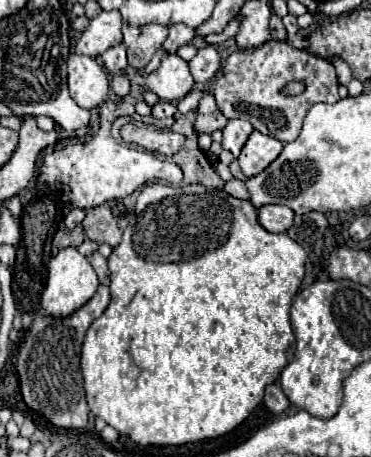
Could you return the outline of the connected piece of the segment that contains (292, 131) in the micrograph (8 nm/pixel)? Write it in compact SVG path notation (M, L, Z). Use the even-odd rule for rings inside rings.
M269 40L255 50L233 52L225 62L223 72L215 78L213 88L217 106L221 108L225 118L229 118L227 126L223 128L221 146L237 158L243 144L251 136L253 128L281 142L293 142L299 136L303 118L313 104L317 102L335 104L339 100L337 86L339 84L335 78L335 68L331 66L331 62L307 50L297 50L287 42ZM293 80L303 82L305 90L299 96L283 94L283 88ZM231 118L243 118L243 120L231 120Z

